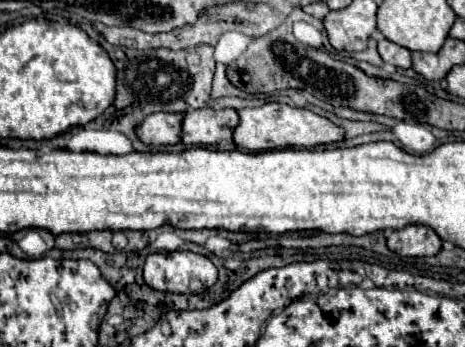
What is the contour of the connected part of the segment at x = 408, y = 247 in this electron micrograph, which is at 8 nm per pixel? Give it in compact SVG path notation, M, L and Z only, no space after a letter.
M421 224L405 226L403 230L393 230L387 238L391 252L399 256L435 256L441 250L441 238L435 230Z

